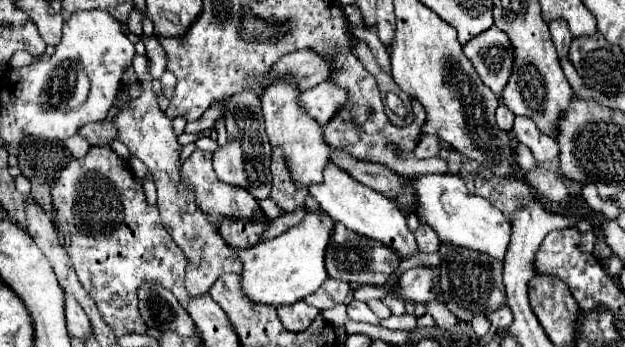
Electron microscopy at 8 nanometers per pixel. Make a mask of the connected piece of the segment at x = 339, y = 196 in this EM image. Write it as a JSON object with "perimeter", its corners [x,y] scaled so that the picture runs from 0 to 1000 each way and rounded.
{"perimeter":[[[525,467],[518,490],[518,524],[496,536],[496,565],[509,576],[515,605],[534,640],[547,640],[557,663],[566,663],[576,680],[589,680],[592,692],[611,697],[614,709],[630,720],[630,732],[640,749],[669,732],[662,674],[653,663],[653,646],[650,646],[650,617],[637,594],[630,594],[627,576],[618,576],[618,565],[611,565],[608,553],[598,553],[595,542],[586,542],[573,519],[560,513],[560,501],[554,501],[531,467]]]}

